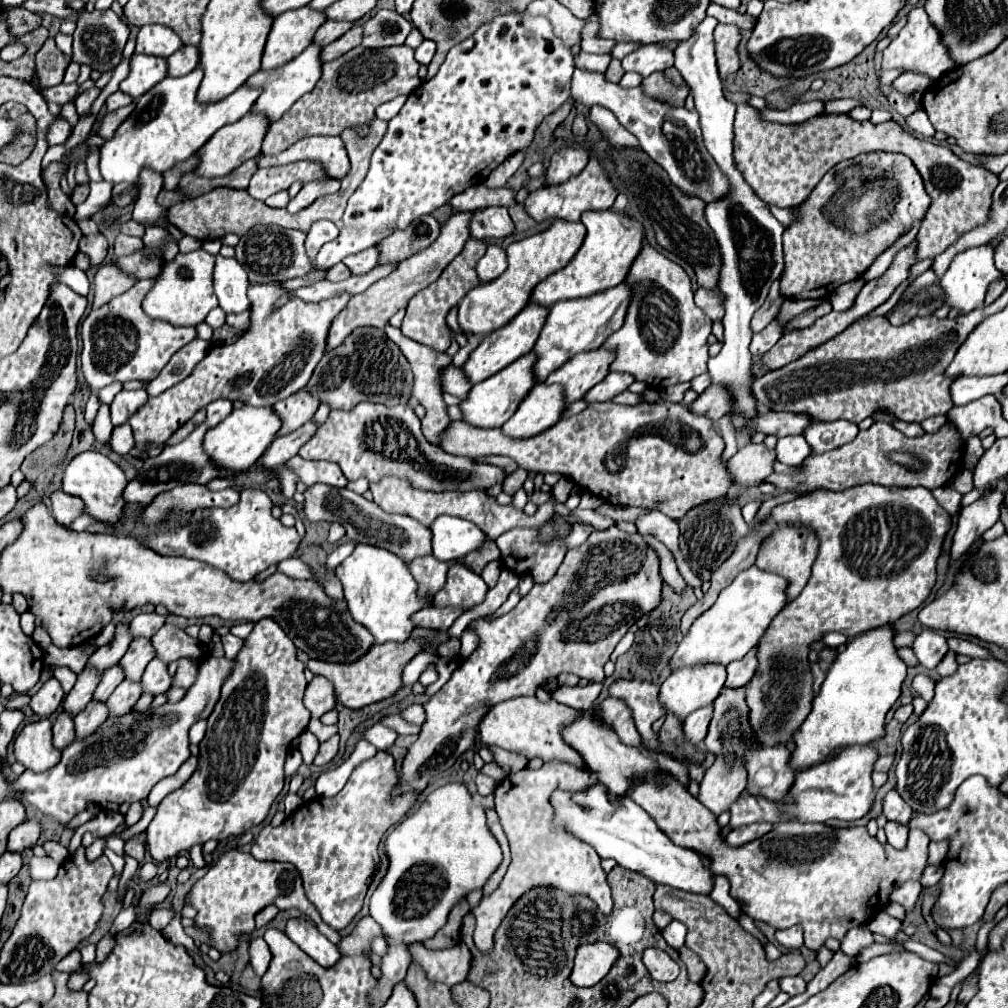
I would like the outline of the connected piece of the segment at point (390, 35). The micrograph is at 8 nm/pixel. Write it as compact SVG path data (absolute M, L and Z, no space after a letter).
M381 9L377 11L375 17L363 23L363 29L365 29L363 47L379 49L389 45L403 45L413 25L405 17L397 15L395 11Z

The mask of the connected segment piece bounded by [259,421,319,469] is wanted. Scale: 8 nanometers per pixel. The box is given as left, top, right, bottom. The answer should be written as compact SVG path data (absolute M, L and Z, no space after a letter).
M307 421L303 427L299 427L297 431L293 433L287 433L283 437L277 437L273 441L273 445L265 451L265 455L259 459L263 461L263 465L267 469L273 469L273 467L279 467L283 463L287 463L291 457L295 457L299 453L299 449L315 435L319 425L315 425L313 421Z

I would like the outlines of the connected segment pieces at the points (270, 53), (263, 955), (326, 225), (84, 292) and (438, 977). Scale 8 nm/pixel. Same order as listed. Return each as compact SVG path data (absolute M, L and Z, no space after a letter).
M299 7L275 17L263 53L263 69L275 69L289 61L289 57L297 57L313 41L315 31L325 19L325 11L311 7Z
M263 937L251 941L251 947L249 947L249 955L251 955L251 965L255 969L255 973L259 977L265 975L269 963L271 963L271 951L269 951L269 945L265 943Z
M317 221L311 231L307 233L307 241L305 241L305 249L309 253L309 259L313 261L315 255L319 253L319 249L327 243L333 241L339 235L339 229L333 221Z
M75 265L67 267L67 269L57 269L57 277L61 279L61 283L69 285L69 289L73 289L77 295L81 295L81 297L89 295L89 279Z
M421 943L410 945L409 951L413 961L421 963L431 981L441 981L449 987L463 983L471 971L471 953L459 943L443 951L427 951Z

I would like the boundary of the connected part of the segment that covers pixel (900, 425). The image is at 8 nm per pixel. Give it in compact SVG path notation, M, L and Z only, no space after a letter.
M893 421L893 427L897 431L901 431L903 435L907 437L917 437L917 435L923 435L923 429L919 423L905 423L905 421Z

